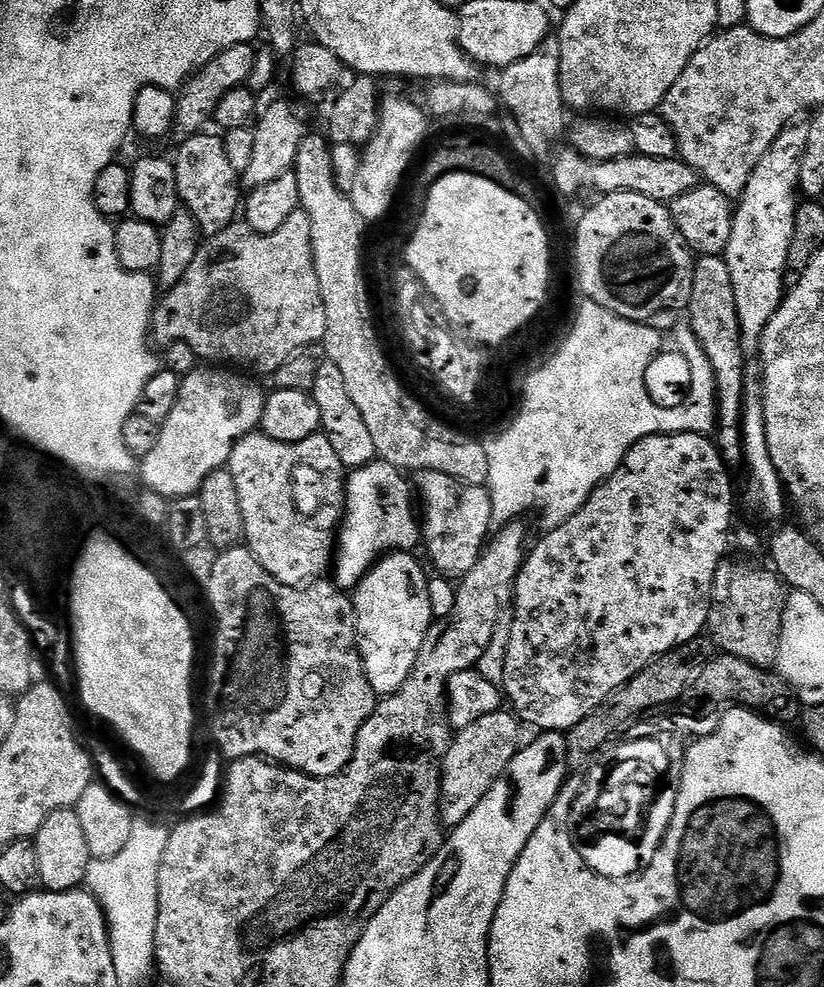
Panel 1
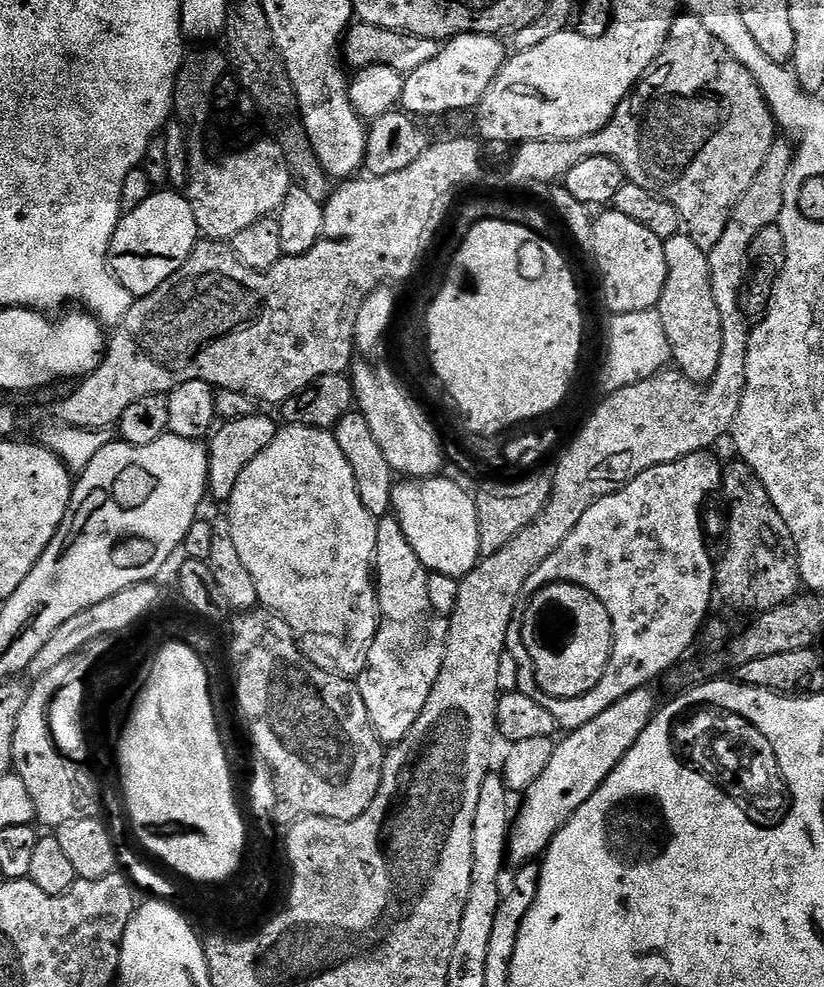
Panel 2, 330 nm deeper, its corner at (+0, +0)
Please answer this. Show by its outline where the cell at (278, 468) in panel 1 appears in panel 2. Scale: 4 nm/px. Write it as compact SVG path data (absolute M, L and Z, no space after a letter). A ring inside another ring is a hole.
M310 426L281 427L274 442L242 470L226 508L234 547L246 570L250 570L254 586L258 586L260 604L282 617L302 638L300 651L311 664L336 676L359 677L368 665L370 646L380 625L380 602L374 583L378 520L362 506L354 470L350 470L335 435Z

